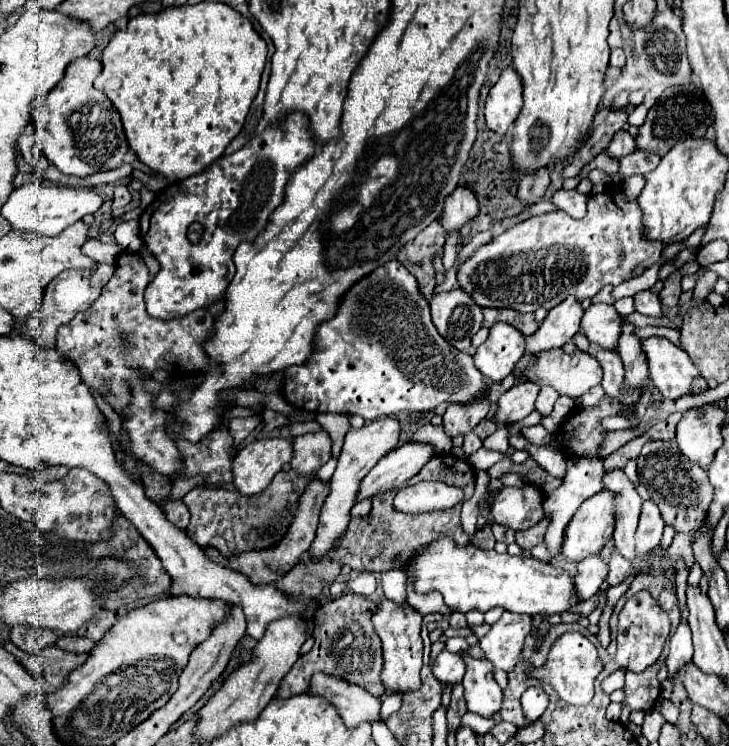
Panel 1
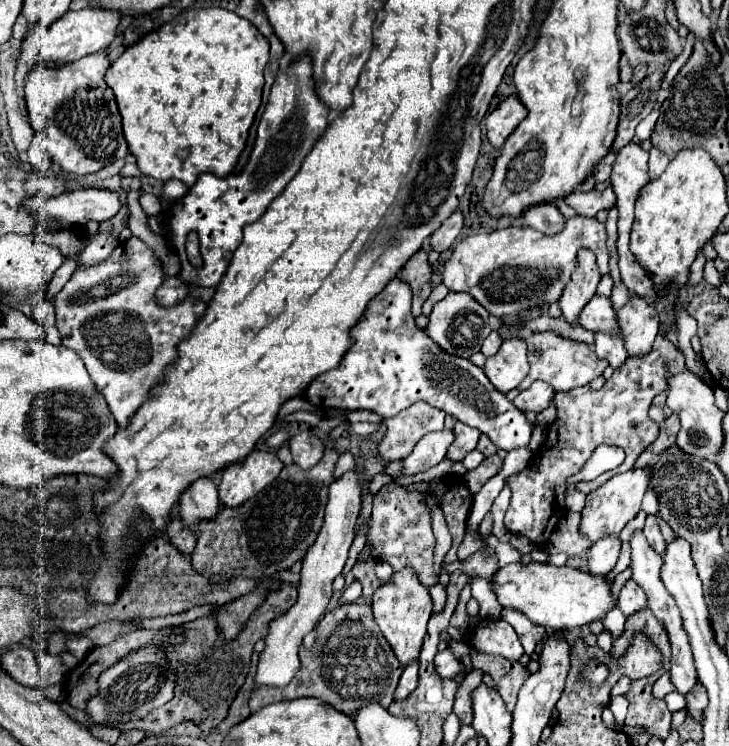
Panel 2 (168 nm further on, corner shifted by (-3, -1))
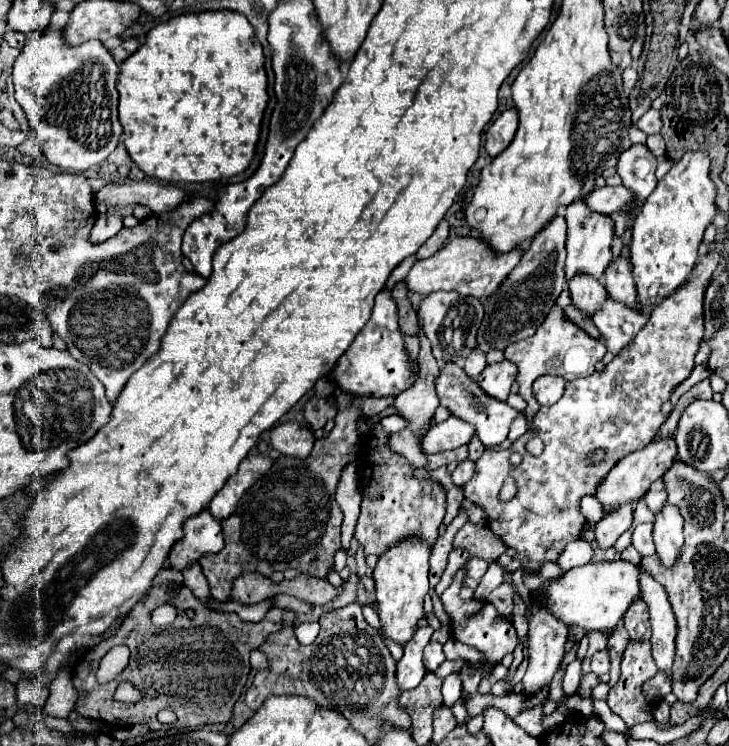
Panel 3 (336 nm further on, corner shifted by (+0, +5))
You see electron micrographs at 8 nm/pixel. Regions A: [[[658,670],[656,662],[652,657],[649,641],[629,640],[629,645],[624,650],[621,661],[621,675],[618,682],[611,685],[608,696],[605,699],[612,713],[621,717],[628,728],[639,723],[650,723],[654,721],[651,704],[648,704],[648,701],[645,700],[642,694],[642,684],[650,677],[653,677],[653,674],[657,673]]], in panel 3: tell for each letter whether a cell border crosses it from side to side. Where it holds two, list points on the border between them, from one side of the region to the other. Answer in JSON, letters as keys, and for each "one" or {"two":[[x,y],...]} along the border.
{"A":"one"}

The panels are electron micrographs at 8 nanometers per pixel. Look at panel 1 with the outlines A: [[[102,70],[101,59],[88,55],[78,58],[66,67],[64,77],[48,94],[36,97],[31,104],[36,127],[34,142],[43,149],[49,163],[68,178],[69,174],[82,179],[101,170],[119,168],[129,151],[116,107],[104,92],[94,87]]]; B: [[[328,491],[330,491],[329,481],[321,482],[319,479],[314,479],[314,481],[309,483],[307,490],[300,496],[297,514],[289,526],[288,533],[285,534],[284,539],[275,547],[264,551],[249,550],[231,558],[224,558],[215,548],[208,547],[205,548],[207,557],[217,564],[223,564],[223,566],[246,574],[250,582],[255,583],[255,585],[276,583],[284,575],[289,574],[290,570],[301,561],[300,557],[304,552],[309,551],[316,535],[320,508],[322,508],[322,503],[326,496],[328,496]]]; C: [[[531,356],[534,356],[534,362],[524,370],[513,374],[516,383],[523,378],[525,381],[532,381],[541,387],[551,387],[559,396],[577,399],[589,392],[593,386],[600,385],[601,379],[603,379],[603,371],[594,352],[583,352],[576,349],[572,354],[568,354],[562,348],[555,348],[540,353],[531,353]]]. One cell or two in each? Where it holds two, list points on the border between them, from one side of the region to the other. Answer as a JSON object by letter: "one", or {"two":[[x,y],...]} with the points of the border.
{"A":"one","B":"one","C":"one"}

